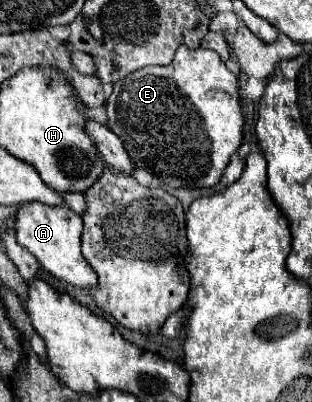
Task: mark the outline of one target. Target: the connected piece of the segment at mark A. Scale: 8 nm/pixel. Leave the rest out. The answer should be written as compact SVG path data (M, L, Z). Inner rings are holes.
M30 202L24 204L16 214L16 240L20 246L24 246L30 254L36 256L44 270L76 288L92 288L96 286L96 272L82 258L80 250L82 228L84 228L82 218L74 214L74 210L70 210L68 206L50 208L38 202Z

